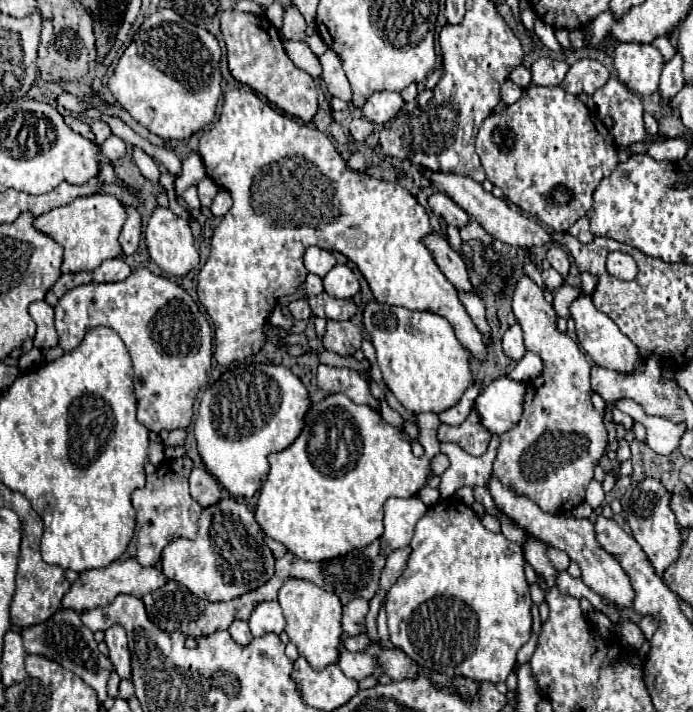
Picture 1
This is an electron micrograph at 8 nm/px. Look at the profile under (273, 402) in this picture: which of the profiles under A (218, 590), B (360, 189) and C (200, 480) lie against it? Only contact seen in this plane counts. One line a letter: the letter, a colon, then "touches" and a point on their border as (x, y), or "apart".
A: touches (235, 497)
B: touches (235, 362)
C: touches (214, 478)

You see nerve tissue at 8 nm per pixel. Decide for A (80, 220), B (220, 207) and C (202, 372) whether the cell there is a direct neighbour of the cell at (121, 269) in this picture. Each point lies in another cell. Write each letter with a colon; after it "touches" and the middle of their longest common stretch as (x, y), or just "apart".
A: touches (106, 260)
B: apart
C: touches (116, 281)

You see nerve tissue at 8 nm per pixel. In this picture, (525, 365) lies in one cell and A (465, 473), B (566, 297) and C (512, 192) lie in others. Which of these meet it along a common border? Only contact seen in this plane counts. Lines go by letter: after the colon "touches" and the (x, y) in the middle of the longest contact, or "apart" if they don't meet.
A: apart
B: apart
C: apart

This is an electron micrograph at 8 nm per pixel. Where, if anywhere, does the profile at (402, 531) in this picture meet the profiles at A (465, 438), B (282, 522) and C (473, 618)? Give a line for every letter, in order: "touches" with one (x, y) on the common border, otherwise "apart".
A: apart
B: touches (383, 509)
C: touches (416, 523)

